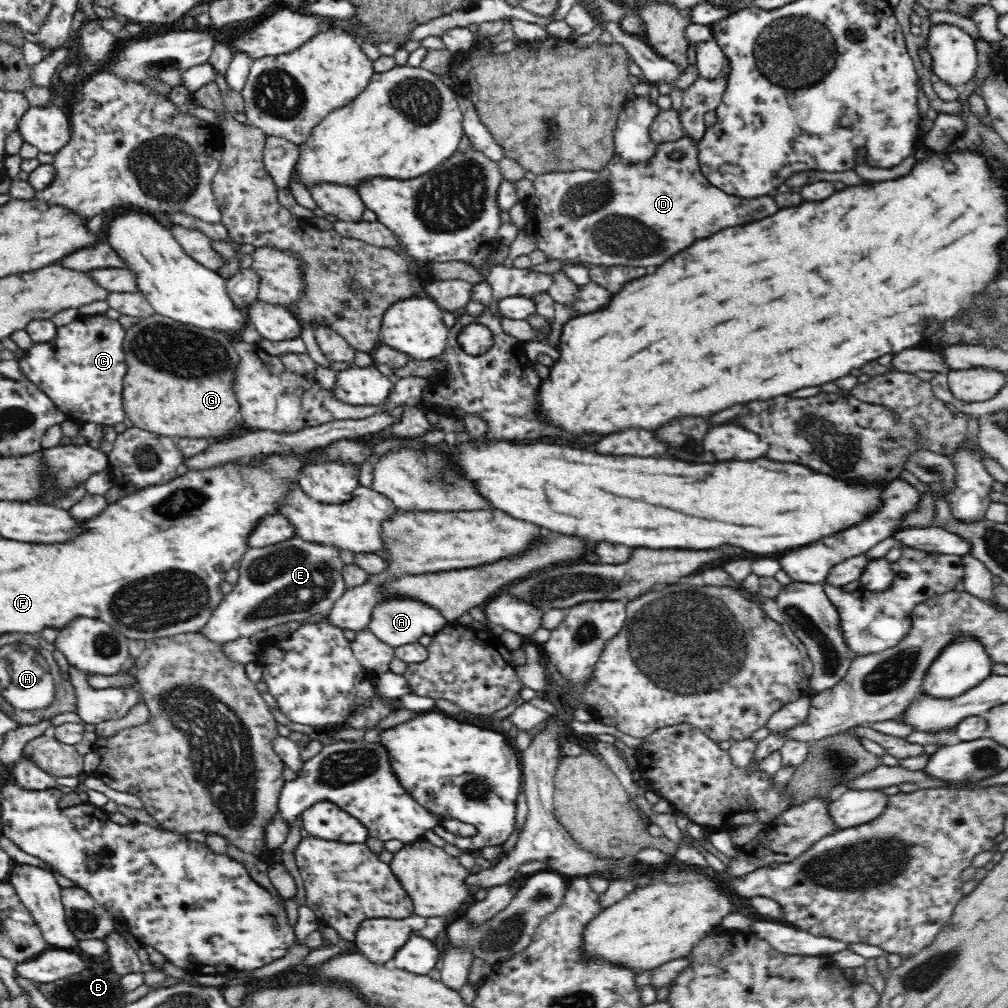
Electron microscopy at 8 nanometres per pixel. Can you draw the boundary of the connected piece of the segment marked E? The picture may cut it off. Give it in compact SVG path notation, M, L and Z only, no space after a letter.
M301 538L286 540L283 544L274 544L266 548L249 548L244 552L238 568L240 575L233 590L223 596L216 610L212 612L210 620L196 633L200 633L204 640L223 646L226 642L238 638L252 638L256 633L268 630L279 624L291 621L302 621L312 614L328 613L333 604L343 596L348 587L344 583L339 552L333 548L323 548L317 544L309 544Z

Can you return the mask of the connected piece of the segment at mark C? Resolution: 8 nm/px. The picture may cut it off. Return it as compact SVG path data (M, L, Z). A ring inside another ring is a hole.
M101 314L79 316L70 324L56 328L56 336L41 344L33 342L17 361L24 377L31 380L69 418L78 417L86 423L114 426L125 418L123 409L123 380L127 366L124 360L123 342L125 328Z

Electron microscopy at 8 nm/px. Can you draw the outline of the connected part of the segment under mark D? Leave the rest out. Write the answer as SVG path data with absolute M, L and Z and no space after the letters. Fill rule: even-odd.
M683 136L683 137L682 137L682 138L681 138L681 139L680 139L680 140L677 140L677 141L676 141L676 142L667 142L667 143L662 143L662 144L659 144L659 145L658 145L658 146L657 146L657 151L656 151L656 154L655 154L655 155L654 155L654 156L653 156L653 157L652 157L652 158L651 158L651 161L648 161L648 162L647 162L647 163L636 163L636 164L635 164L635 165L624 165L624 163L620 163L620 161L618 161L618 159L616 159L616 157L612 157L612 158L611 158L611 161L610 161L610 162L609 162L609 163L608 163L608 164L607 164L607 167L608 167L608 168L604 168L604 170L602 170L602 172L589 172L589 171L588 171L588 170L580 170L580 171L578 171L578 172L552 172L552 174L546 174L546 175L544 175L544 174L542 174L542 176L537 176L537 177L536 177L536 178L534 178L534 181L533 181L533 185L532 185L532 186L533 186L533 192L532 192L532 196L530 196L530 197L529 197L529 198L527 198L527 199L526 199L526 200L525 200L525 204L526 204L526 207L527 207L527 213L528 213L528 216L529 216L529 221L528 221L528 230L530 230L530 231L532 231L532 236L534 236L534 237L535 237L535 239L536 239L536 243L538 243L538 244L539 244L539 249L540 249L540 252L543 252L543 253L544 253L544 254L545 254L545 256L546 256L546 258L548 258L548 260L560 260L560 261L564 261L564 260L571 260L571 261L574 261L574 262L578 262L578 263L582 263L582 262L583 262L583 263L585 263L585 264L593 264L593 265L594 265L594 266L602 266L602 265L604 265L604 266L660 266L660 264L664 264L664 262L666 262L666 260L668 260L668 258L672 258L672 256L674 256L674 254L676 254L676 252L680 252L680 250L684 250L684 248L688 248L688 246L690 246L690 244L692 244L692 242L694 242L694 240L700 240L700 238L708 238L708 236L712 236L712 234L716 234L716 232L718 232L718 230L722 230L722 228L730 228L730 226L740 226L740 224L744 224L744 222L754 222L754 220L762 220L762 218L766 218L766 216L772 216L772 214L776 214L776 212L778 212L778 206L776 206L776 204L774 204L774 202L775 202L775 200L774 200L774 199L772 199L772 198L771 198L771 197L770 197L770 196L769 196L769 195L766 195L766 196L761 196L761 197L758 197L758 198L755 198L755 199L752 199L752 200L750 200L750 199L746 199L746 204L744 204L744 200L740 200L740 198L736 198L736 196L728 196L728 194L724 194L724 192L722 192L722 190L718 190L718 188L716 188L716 186L712 186L712 184L708 184L708 182L709 182L709 181L708 181L708 180L707 180L707 179L706 179L706 178L705 178L705 177L704 177L704 176L703 176L703 173L702 173L702 170L701 170L701 169L700 169L700 165L699 165L699 160L698 160L698 157L697 157L697 154L698 154L698 149L697 149L697 144L696 144L696 143L694 143L694 141L692 141L692 140L690 140L690 139L688 139L688 137L686 137L686 136ZM618 212L620 212L620 218L622 218L622 222L624 222L624 224L622 224L622 222L618 222L618 224L616 224L616 222L612 222L612 220L614 220L614 218L612 218L612 214L618 214Z

